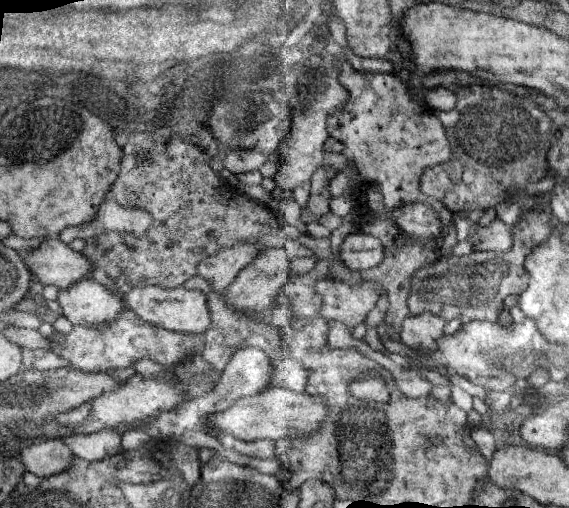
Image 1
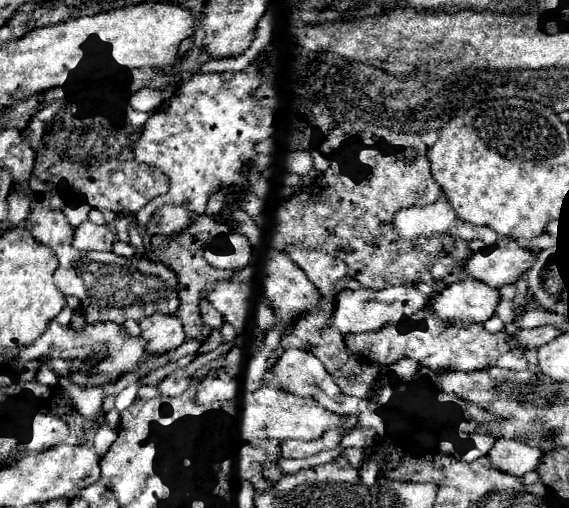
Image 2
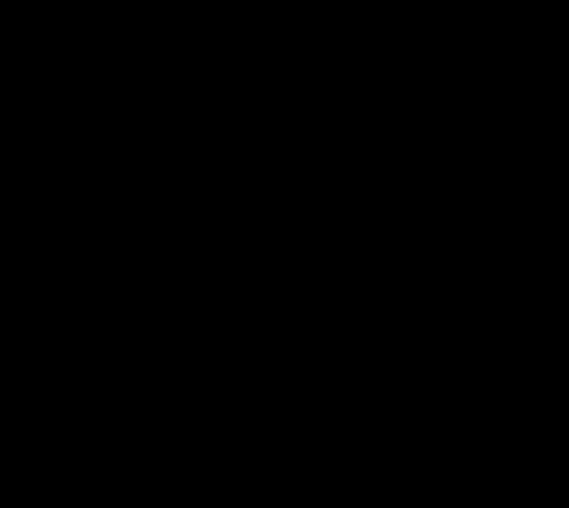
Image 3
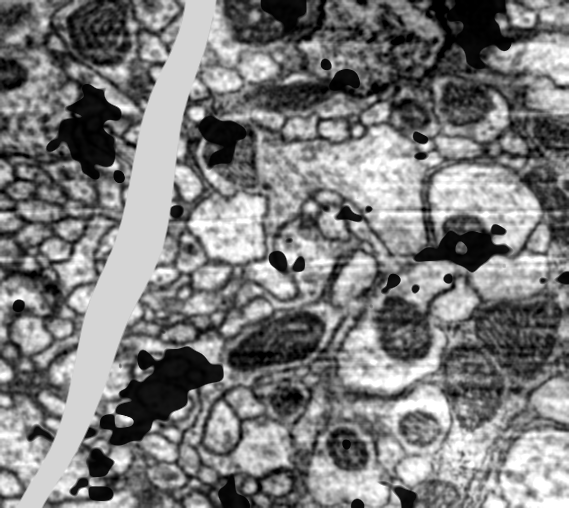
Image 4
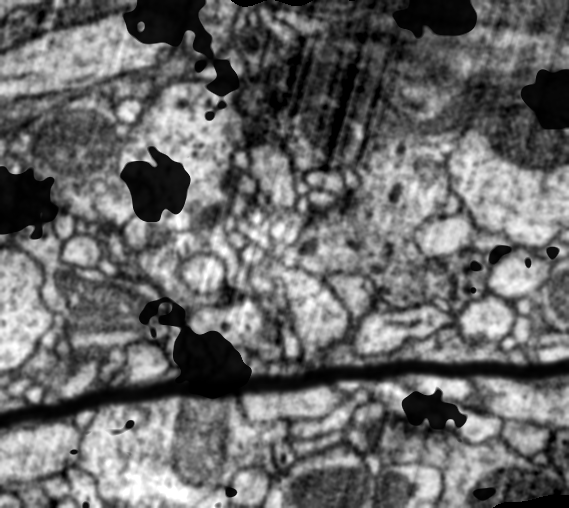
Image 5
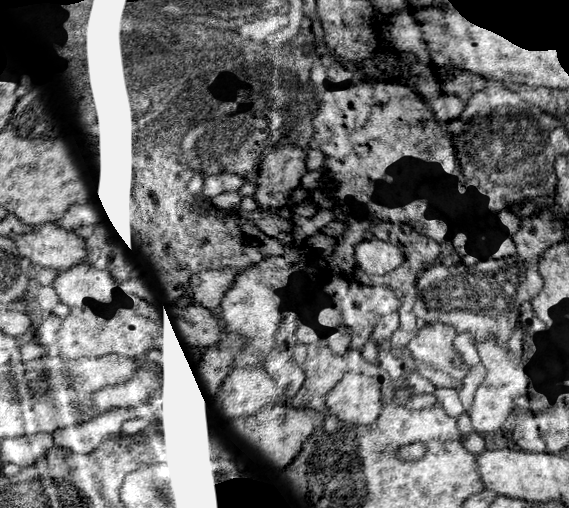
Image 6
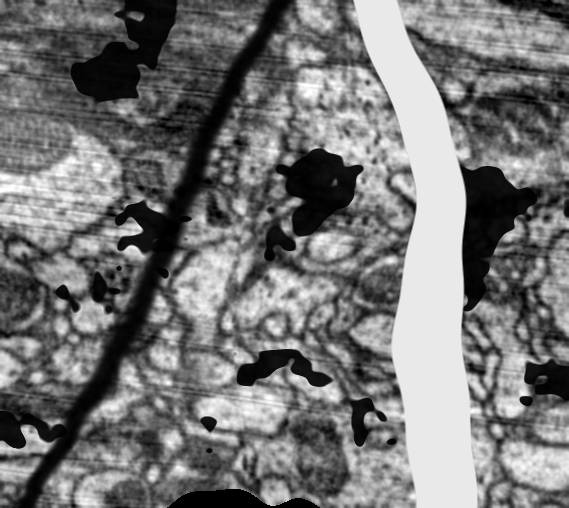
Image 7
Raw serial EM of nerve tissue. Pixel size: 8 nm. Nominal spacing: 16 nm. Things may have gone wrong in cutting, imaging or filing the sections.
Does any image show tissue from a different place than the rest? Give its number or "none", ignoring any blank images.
4

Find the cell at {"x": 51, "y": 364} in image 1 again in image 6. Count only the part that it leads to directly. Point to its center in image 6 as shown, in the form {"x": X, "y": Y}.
{"x": 31, "y": 352}

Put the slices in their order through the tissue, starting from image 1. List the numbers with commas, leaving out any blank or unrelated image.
1, 2, 5, 6, 7

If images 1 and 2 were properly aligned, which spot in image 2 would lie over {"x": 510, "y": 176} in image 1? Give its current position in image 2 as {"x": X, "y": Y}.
{"x": 73, "y": 176}

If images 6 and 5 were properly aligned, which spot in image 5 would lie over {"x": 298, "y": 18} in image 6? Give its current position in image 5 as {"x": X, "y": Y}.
{"x": 261, "y": 11}

